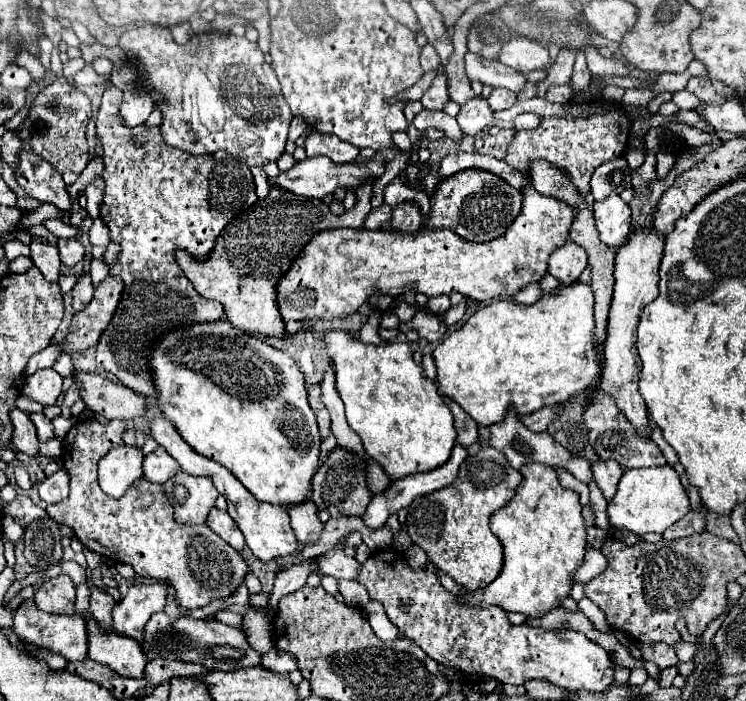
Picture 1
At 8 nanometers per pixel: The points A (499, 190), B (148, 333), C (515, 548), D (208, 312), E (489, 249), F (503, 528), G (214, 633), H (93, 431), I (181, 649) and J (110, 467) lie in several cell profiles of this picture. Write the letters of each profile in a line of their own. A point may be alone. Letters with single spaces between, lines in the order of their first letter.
A
B D
C F
E
G I
H
J

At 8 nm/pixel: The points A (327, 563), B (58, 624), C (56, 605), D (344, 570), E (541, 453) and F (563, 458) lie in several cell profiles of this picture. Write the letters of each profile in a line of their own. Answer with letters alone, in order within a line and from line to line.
A D
B
C
E F

